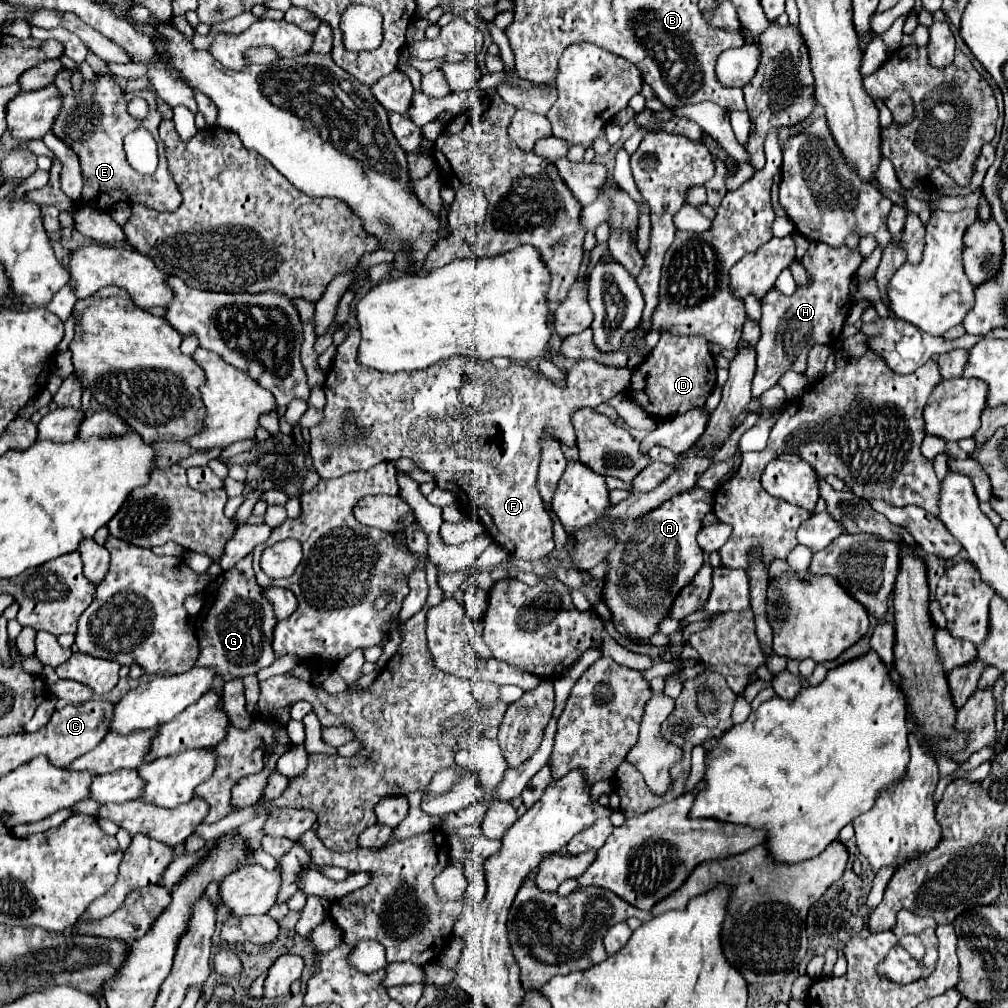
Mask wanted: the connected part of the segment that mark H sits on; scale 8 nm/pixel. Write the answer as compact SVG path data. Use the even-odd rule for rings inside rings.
M810 242L808 252L802 258L806 272L810 276L808 286L798 286L792 296L784 296L780 290L770 288L762 302L762 338L756 344L758 366L756 376L752 380L751 392L753 397L760 397L773 386L778 378L788 372L804 372L806 370L806 354L814 344L832 344L840 338L844 320L852 306L850 286L854 274L862 262L858 250L830 248L828 244Z

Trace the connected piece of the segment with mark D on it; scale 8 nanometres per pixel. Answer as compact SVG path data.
M662 334L652 354L632 372L628 398L648 416L664 420L684 414L690 408L704 406L716 384L716 360L702 336L670 336Z

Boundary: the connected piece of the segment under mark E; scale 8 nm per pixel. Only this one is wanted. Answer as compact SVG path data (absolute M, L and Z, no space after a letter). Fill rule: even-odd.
M70 70L60 72L60 76L56 76L54 84L60 88L60 94L64 96L64 108L62 108L60 116L56 118L52 132L60 140L70 144L80 158L80 166L82 166L82 174L84 174L82 204L94 206L96 210L104 210L104 212L112 210L110 206L114 206L118 202L128 202L128 204L142 202L150 208L156 208L158 212L176 210L182 200L180 200L178 186L176 186L176 182L172 182L172 176L168 172L164 142L158 136L158 124L160 124L162 116L156 112L156 96L150 90L136 90L132 94L126 94L124 90L120 90L120 86L110 76L102 76L94 84L84 82L82 92L74 94L70 88ZM134 96L140 96L148 102L148 116L144 120L136 120L128 114L128 102ZM140 126L146 128L158 144L160 162L158 162L156 172L150 176L136 172L128 164L128 158L124 152L126 132L132 132Z

